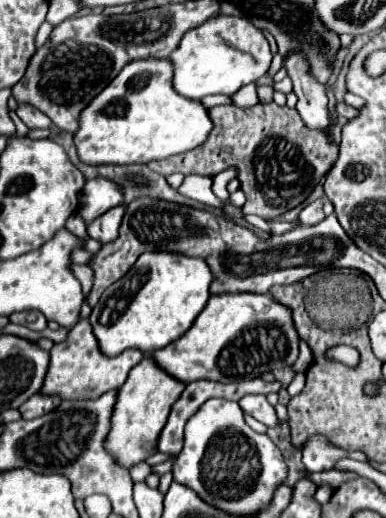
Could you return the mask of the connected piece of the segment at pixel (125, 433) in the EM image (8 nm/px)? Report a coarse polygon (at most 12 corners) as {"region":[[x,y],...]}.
{"region":[[152,357],[118,389],[106,449],[132,467],[156,453],[184,391]]}

